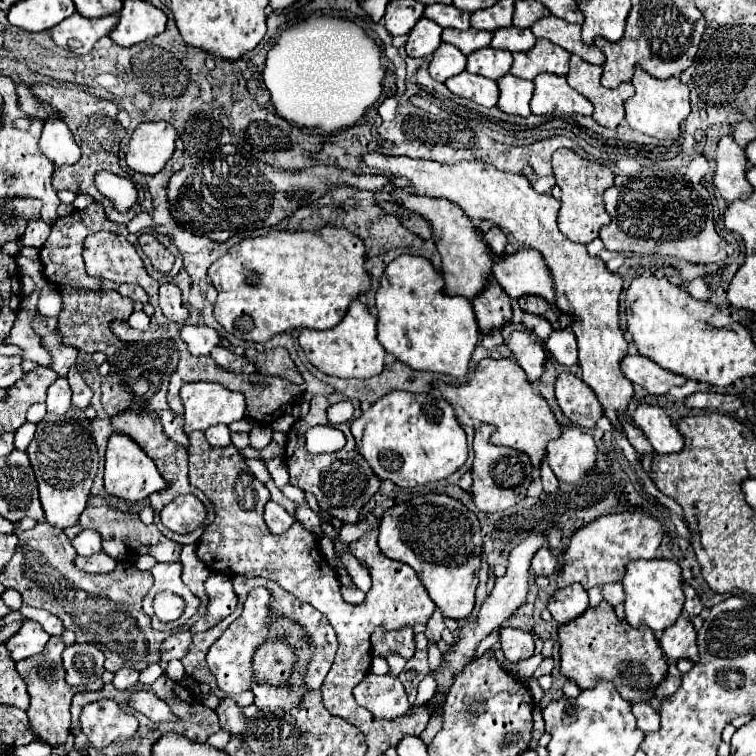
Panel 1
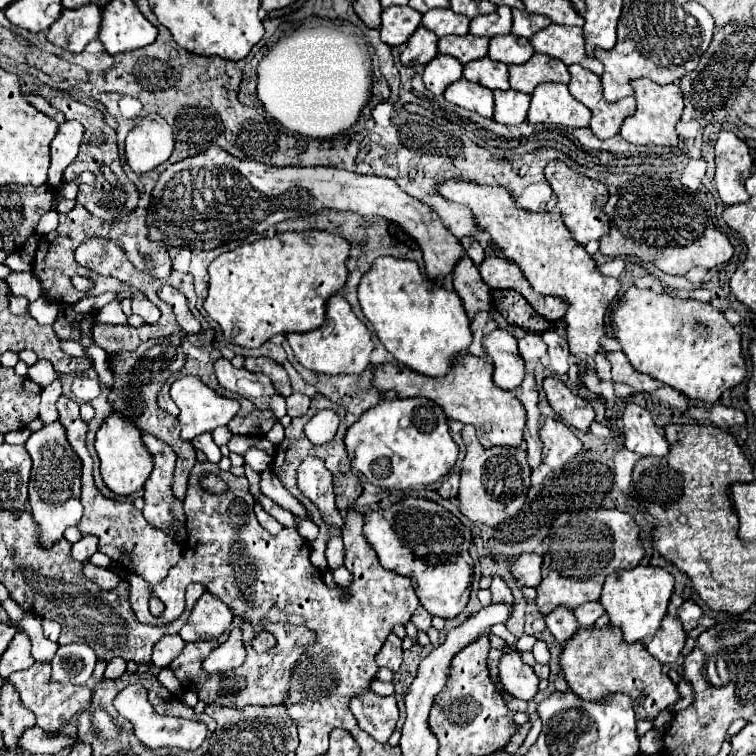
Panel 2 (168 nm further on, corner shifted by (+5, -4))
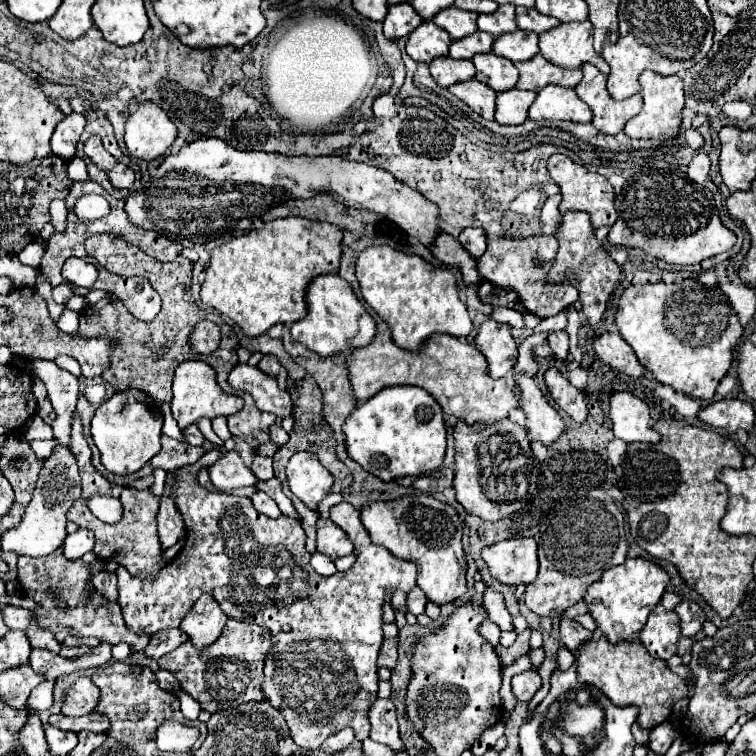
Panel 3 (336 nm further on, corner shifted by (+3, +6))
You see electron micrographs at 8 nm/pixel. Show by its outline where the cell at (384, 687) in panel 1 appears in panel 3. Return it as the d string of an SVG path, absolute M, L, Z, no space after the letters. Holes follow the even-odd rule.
M378 698L376 702L372 702L372 706L370 706L370 724L372 724L370 738L374 742L386 744L394 752L400 752L404 748L404 744L400 740L400 732L398 732L396 708L394 708L394 702L390 698L386 698L386 700Z

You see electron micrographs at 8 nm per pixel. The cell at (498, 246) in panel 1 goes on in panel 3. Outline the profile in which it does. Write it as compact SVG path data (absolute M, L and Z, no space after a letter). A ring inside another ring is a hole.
M464 228L458 240L474 258L480 258L486 250L486 232L482 228Z

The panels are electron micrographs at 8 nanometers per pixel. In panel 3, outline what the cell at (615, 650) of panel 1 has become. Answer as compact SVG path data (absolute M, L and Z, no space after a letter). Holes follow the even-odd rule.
M604 636L590 638L576 652L576 670L578 682L596 686L616 706L638 706L638 724L642 728L654 728L662 724L670 716L672 704L688 696L686 680L674 674L664 660L650 656L640 642L610 644Z

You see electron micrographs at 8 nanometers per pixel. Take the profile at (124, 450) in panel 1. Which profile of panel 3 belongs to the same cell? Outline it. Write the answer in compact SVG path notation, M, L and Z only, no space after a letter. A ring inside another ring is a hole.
M142 390L116 392L110 400L102 402L92 418L92 438L102 454L102 464L108 472L128 476L138 472L150 458L160 452L160 430L164 416L150 404L150 396Z

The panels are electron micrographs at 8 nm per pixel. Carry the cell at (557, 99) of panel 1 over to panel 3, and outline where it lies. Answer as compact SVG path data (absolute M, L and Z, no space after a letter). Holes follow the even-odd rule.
M544 86L538 92L534 104L530 106L528 118L532 120L572 120L572 122L590 122L592 112L588 104L578 98L578 94L564 86Z

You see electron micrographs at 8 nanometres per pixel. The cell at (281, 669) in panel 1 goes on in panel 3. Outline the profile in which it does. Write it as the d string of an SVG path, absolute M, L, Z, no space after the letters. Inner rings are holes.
M228 620L220 638L212 646L206 646L204 650L196 650L192 642L184 642L176 652L170 652L162 660L158 660L158 666L170 670L180 680L182 690L186 690L192 698L196 698L204 710L214 714L216 710L222 708L228 710L228 708L236 708L242 702L264 698L262 668L270 648L272 648L270 630L250 622Z

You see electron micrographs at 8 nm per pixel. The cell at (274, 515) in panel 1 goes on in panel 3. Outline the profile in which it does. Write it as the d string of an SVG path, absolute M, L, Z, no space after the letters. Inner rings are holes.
M256 492L256 494L252 496L252 504L254 504L254 508L256 508L258 512L266 514L268 518L280 518L280 516L282 516L282 512L280 512L280 508L276 506L276 502L274 502L268 494L264 494L264 492Z

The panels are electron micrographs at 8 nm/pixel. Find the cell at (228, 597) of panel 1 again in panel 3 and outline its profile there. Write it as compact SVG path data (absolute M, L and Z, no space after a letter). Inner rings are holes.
M204 594L184 616L180 628L188 634L196 648L204 648L218 640L226 622L228 616L222 614L220 604L210 594Z

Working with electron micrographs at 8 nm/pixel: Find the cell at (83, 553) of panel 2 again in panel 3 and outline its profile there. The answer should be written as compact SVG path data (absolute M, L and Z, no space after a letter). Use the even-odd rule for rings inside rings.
M78 528L74 534L68 534L64 540L64 556L70 560L82 558L88 550L94 548L94 534L86 528Z

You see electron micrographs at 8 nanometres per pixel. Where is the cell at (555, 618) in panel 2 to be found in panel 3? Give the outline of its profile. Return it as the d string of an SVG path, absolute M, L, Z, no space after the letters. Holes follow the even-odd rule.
M562 616L560 618L560 636L562 636L562 644L570 652L576 652L582 642L586 642L588 638L592 638L592 632L584 630L584 626L580 626L576 620Z

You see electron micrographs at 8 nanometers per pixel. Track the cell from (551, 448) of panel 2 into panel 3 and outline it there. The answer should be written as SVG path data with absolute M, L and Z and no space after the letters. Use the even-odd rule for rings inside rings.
M516 376L516 384L522 388L520 408L526 412L526 426L530 436L540 440L544 446L552 446L566 432L562 416L556 408L550 406L532 378Z

